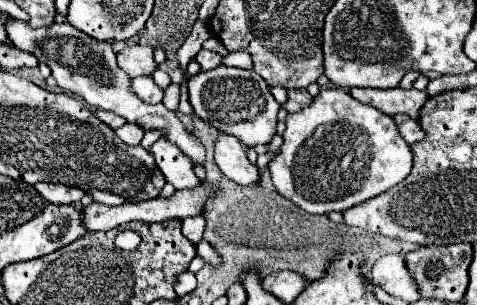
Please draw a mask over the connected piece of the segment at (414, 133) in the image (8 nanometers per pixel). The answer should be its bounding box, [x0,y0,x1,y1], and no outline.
[393,114,425,144]

